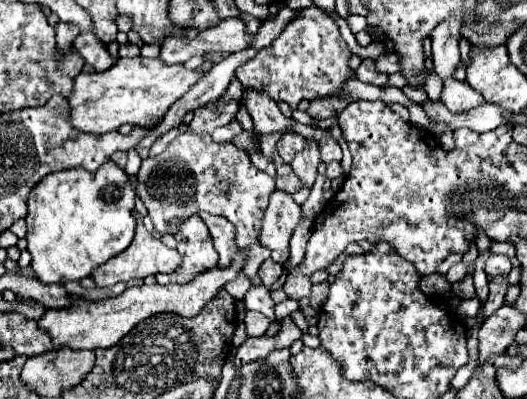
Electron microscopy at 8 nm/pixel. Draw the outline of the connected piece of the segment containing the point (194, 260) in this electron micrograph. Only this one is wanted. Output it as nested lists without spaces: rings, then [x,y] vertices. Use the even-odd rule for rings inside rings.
[[[198,215],[184,221],[172,221],[172,231],[176,239],[176,249],[182,255],[182,265],[174,273],[158,273],[156,281],[160,285],[189,283],[202,271],[212,269],[218,261],[218,253],[212,245],[208,227]]]

